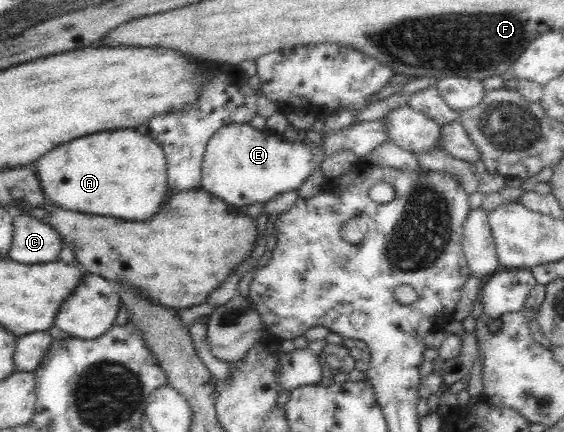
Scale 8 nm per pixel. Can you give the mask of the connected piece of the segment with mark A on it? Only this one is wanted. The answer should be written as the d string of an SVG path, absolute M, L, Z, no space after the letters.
M134 128L109 129L77 137L51 149L33 161L31 167L48 203L71 211L79 211L79 213L95 213L95 215L116 217L120 220L145 221L157 211L157 207L163 205L167 195L172 193L165 182L167 170L162 148L151 137L139 134Z

